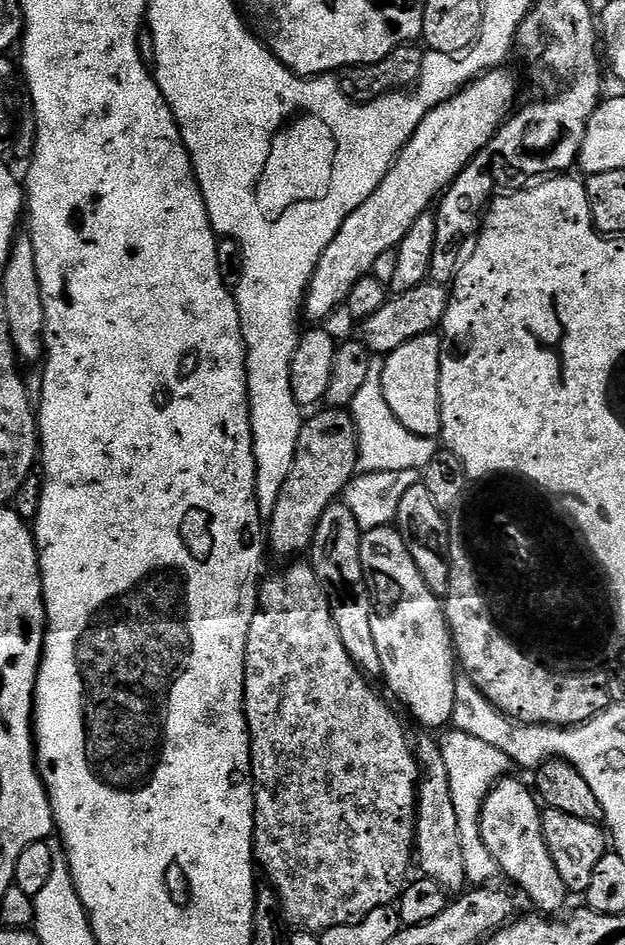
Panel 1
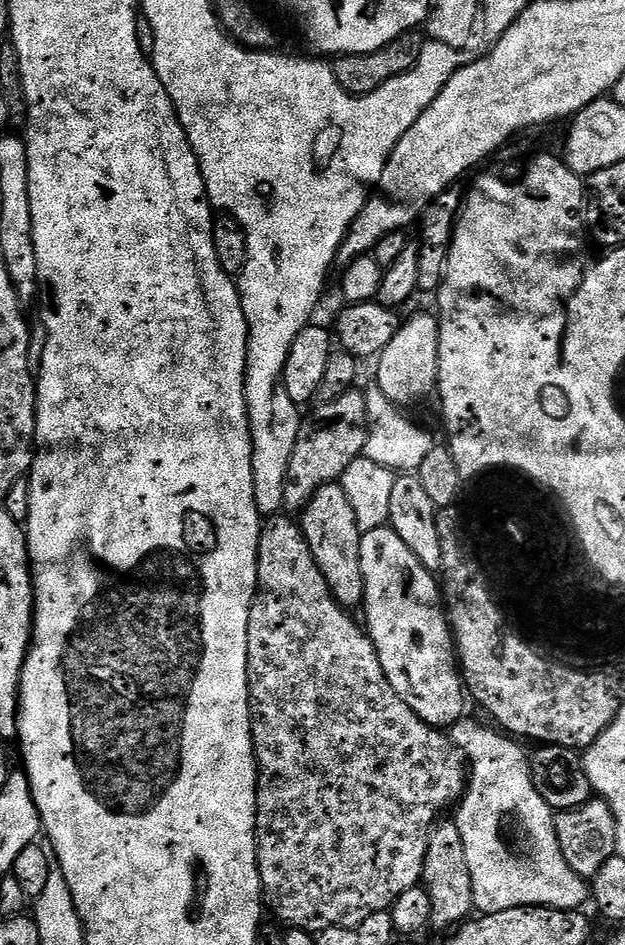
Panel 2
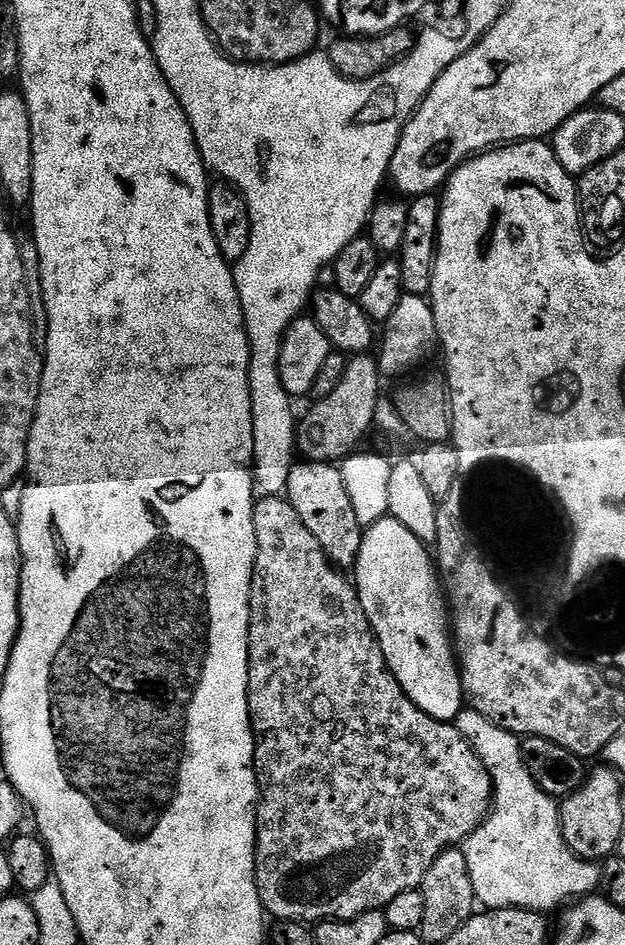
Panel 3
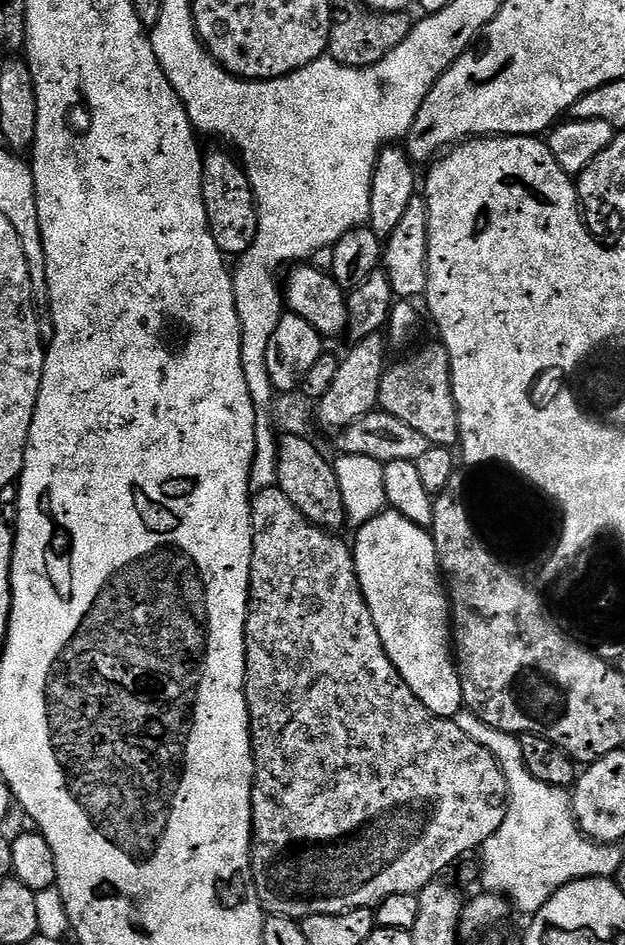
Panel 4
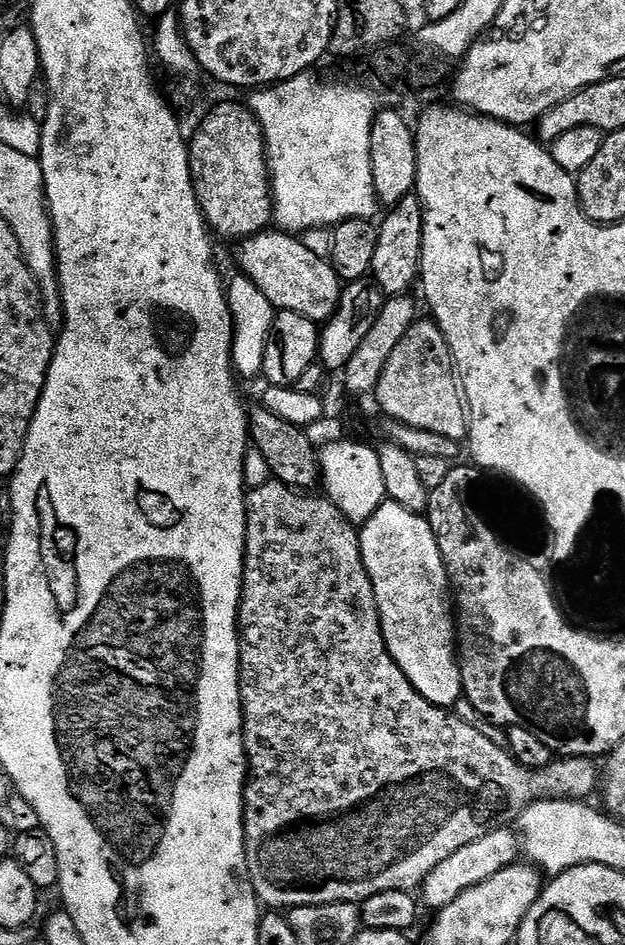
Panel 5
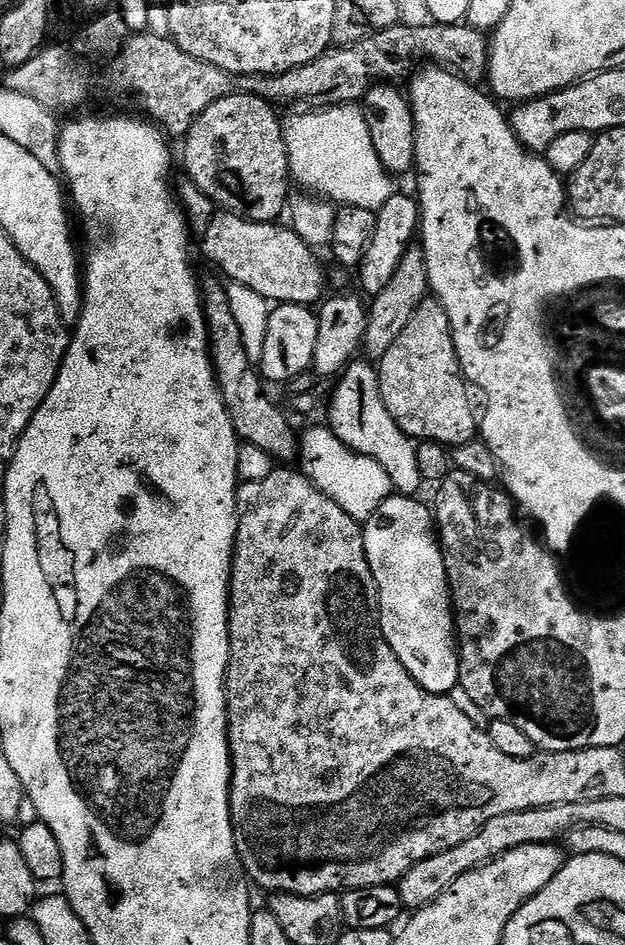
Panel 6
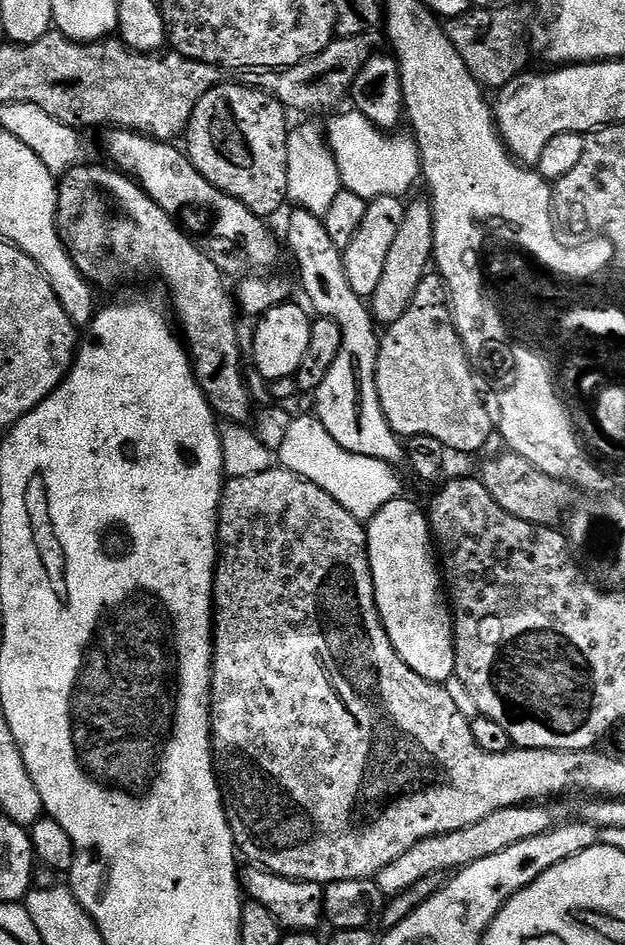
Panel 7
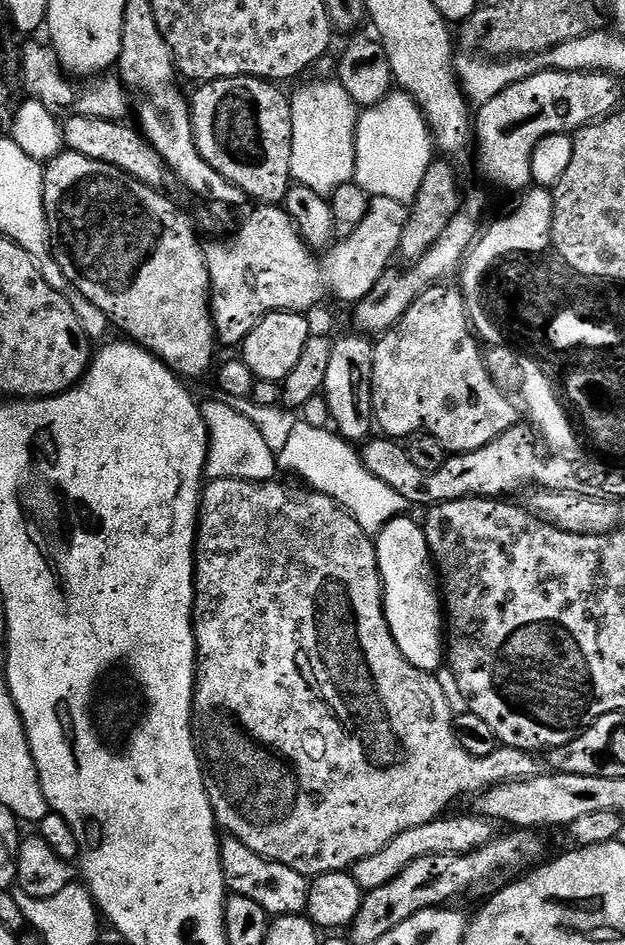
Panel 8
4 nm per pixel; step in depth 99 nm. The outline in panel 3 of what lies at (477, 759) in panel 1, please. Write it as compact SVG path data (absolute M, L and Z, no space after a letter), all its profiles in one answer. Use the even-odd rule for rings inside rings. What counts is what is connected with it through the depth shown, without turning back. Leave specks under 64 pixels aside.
M470 706L461 708L454 723L458 734L470 742L492 779L492 806L488 818L462 845L466 866L470 866L470 878L474 881L477 905L485 909L525 908L531 912L552 914L555 908L563 909L569 902L593 895L600 887L601 865L591 860L582 860L568 849L560 825L560 804L553 797L547 796L536 785L534 778L530 778L530 770L526 770L520 749L521 737L510 730L502 730L502 726L494 726L486 714L478 714L478 710Z

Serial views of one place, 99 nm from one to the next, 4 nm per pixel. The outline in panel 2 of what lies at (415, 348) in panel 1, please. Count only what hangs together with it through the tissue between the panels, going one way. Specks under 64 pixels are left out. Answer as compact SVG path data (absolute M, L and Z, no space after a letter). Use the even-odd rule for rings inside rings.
M420 312L417 316L412 316L403 321L398 330L398 334L394 334L394 338L390 338L390 346L386 346L386 350L382 350L376 364L376 380L375 387L382 390L382 394L386 394L386 398L390 398L390 402L397 406L405 406L404 404L420 404L428 395L437 391L436 375L438 374L438 362L440 361L440 321L435 315L432 316L428 312Z

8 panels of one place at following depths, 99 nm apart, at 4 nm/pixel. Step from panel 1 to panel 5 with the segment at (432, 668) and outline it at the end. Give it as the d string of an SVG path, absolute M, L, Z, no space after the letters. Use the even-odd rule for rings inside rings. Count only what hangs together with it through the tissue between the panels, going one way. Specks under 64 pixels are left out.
M386 502L359 529L360 553L374 586L374 598L380 615L380 625L386 646L398 662L402 674L431 704L439 708L455 709L462 698L462 678L458 659L458 637L454 619L454 604L450 599L448 571L442 562L434 530L419 512L406 510L406 506Z

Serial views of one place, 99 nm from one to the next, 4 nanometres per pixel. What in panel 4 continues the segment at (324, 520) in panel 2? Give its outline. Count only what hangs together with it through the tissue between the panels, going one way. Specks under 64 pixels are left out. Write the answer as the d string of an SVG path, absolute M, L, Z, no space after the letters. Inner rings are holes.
M284 434L279 437L280 453L276 483L307 520L326 532L336 534L341 531L340 527L345 527L348 519L346 506L342 502L342 489L338 486L338 474L333 461L328 461L309 440L307 435Z

